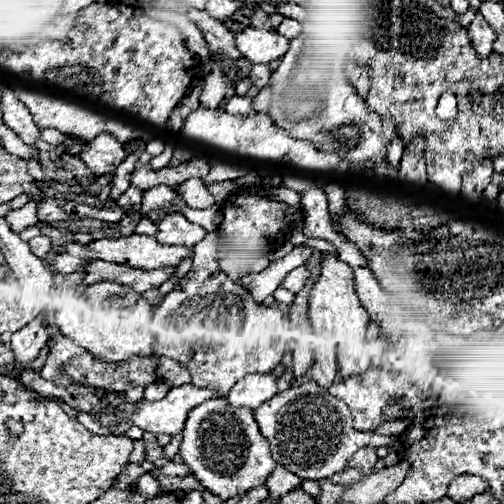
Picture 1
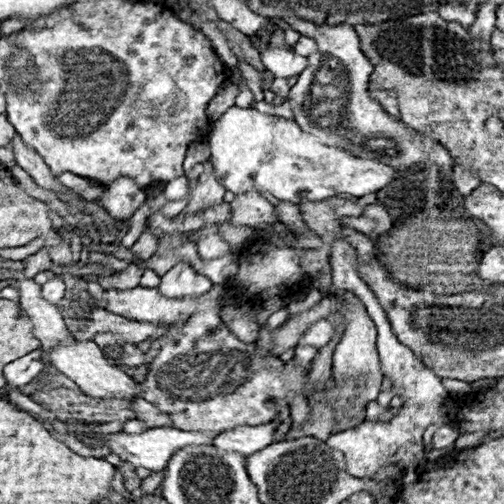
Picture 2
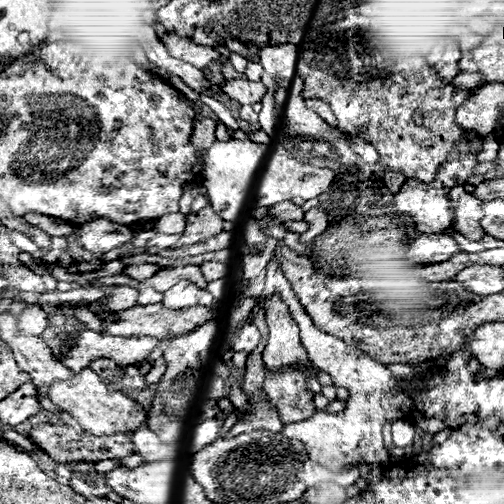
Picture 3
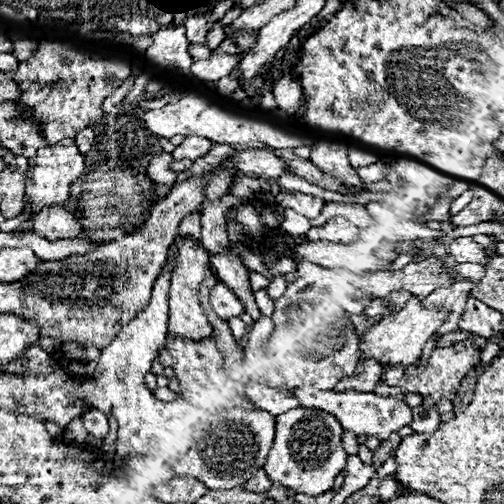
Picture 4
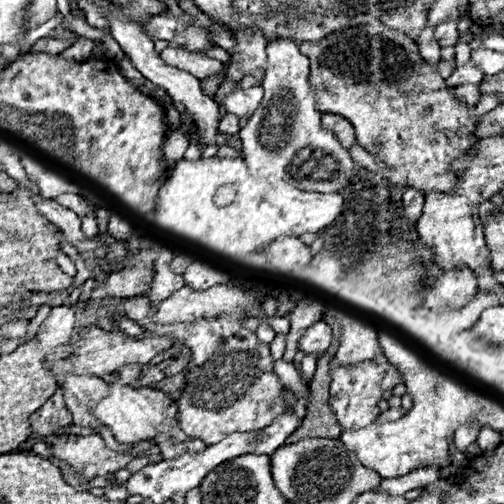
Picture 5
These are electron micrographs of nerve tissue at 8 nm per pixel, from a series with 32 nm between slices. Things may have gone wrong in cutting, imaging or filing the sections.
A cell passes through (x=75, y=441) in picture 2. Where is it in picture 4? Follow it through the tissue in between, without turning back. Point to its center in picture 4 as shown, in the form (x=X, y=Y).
(x=426, y=420)

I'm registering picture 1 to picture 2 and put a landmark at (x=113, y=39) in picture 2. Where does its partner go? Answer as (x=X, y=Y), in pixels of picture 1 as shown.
(x=90, y=50)

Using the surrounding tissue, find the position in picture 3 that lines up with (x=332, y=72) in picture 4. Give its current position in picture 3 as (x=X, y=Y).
(x=157, y=118)

